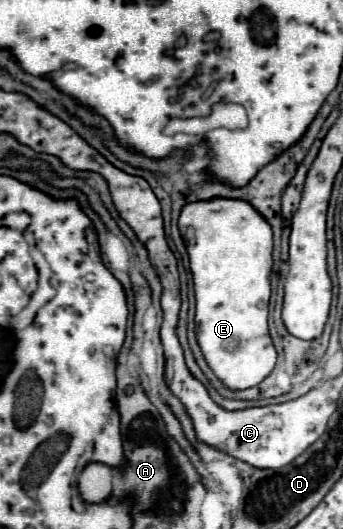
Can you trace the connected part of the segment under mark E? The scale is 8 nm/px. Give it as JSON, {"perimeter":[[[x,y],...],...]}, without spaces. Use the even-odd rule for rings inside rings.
{"perimeter":[[[226,198],[186,204],[178,226],[190,258],[196,294],[196,338],[204,360],[226,388],[252,388],[276,364],[276,350],[268,336],[272,228],[248,202]]]}

